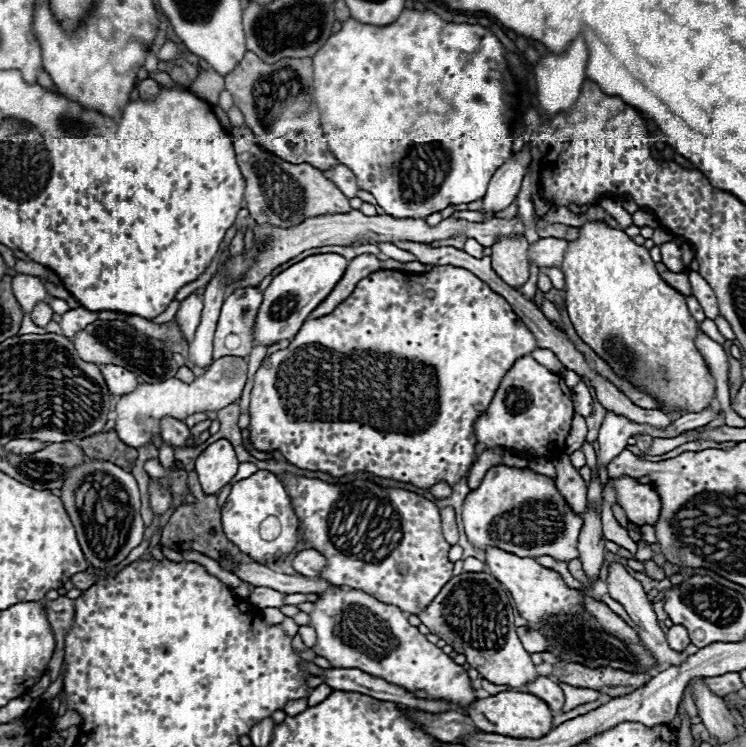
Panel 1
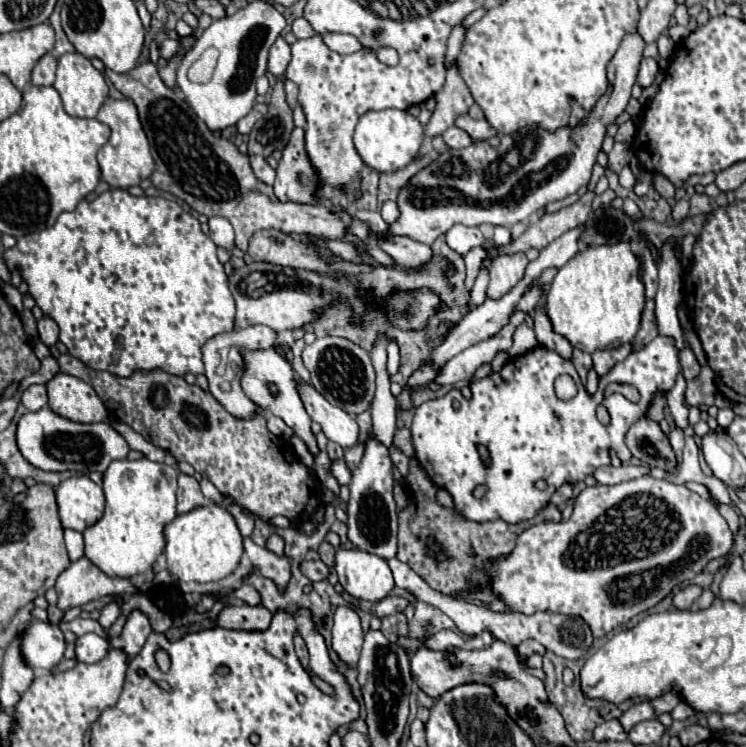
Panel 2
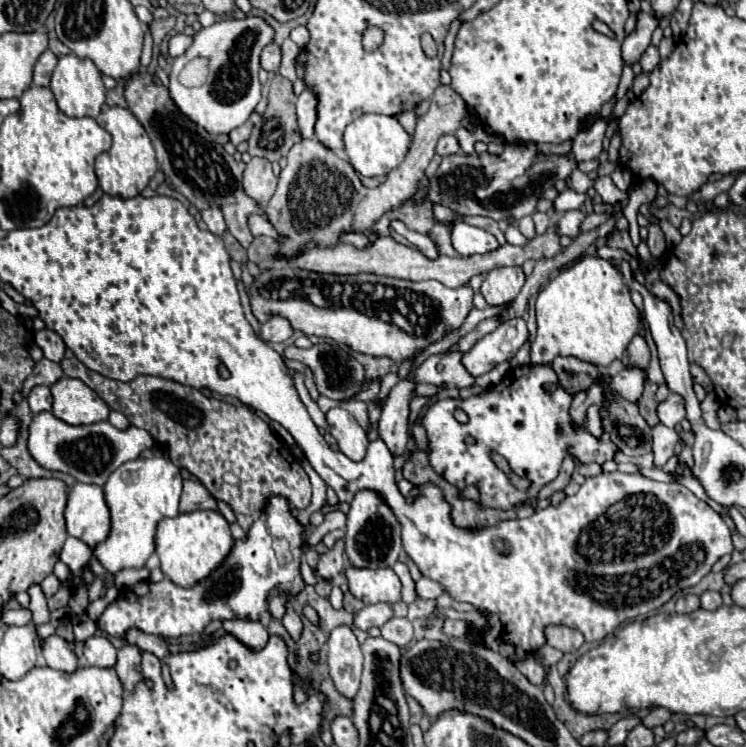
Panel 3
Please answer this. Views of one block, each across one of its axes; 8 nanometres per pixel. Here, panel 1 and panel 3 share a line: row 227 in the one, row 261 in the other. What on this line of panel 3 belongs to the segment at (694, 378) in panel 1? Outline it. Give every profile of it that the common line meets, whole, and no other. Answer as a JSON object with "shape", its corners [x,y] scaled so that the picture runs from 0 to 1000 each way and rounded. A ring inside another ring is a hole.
{"shape":[[[786,343],[764,361],[751,364],[724,388],[718,402],[718,431],[721,444],[710,466],[713,487],[740,487],[745,477],[769,477],[802,493],[812,493],[818,485],[834,479],[842,458],[855,444],[855,415],[845,402],[845,388],[834,380],[834,367],[815,348]]]}

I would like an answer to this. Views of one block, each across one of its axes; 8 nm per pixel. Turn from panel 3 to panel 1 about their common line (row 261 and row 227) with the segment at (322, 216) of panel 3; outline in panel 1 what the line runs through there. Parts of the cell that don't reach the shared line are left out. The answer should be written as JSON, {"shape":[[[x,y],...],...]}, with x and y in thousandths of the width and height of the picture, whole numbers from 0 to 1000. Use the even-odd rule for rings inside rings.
{"shape":[[[330,169],[319,171],[311,179],[311,195],[322,230],[330,241],[330,278],[346,300],[391,305],[421,289],[464,286],[472,281],[466,265],[434,236],[434,230],[418,225],[416,220],[386,220],[383,214],[354,203],[351,198],[346,198],[338,177]]]}

